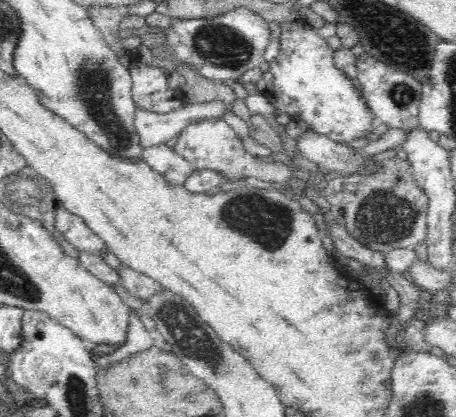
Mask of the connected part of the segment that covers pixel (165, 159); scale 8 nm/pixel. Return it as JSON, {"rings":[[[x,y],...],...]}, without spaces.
{"rings":[[[155,144],[144,148],[142,159],[157,174],[164,177],[168,185],[183,186],[196,167],[179,152],[166,144]]]}

